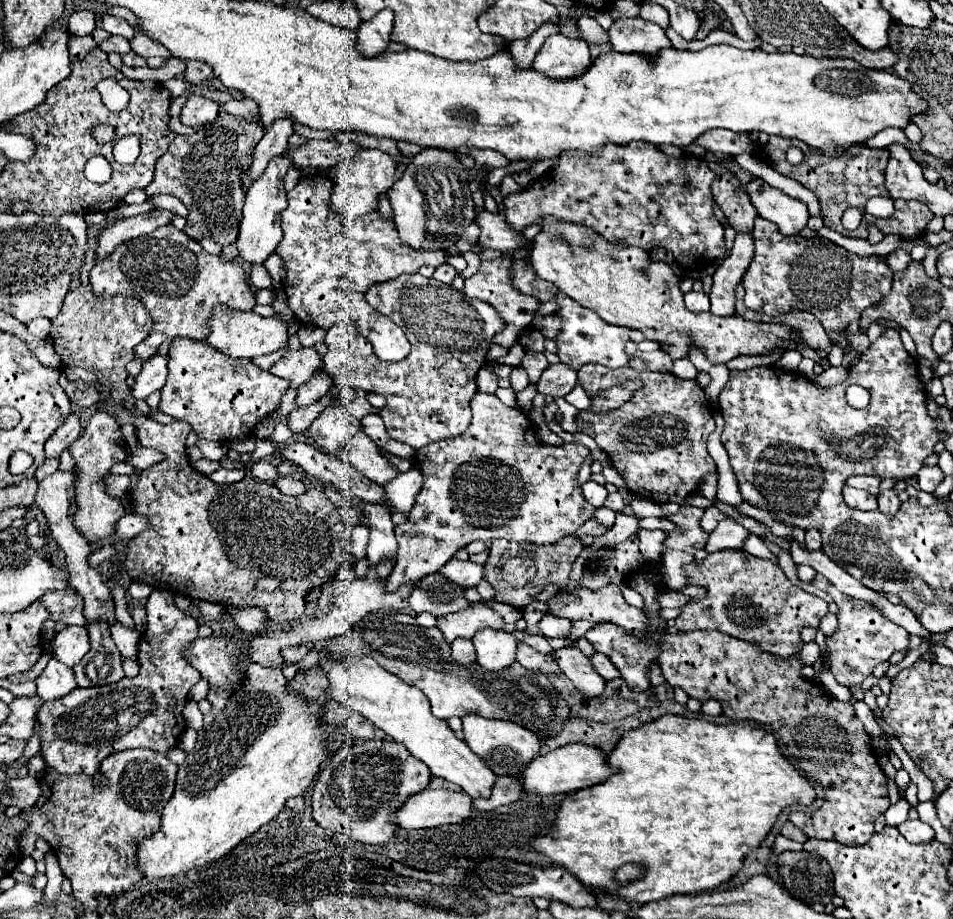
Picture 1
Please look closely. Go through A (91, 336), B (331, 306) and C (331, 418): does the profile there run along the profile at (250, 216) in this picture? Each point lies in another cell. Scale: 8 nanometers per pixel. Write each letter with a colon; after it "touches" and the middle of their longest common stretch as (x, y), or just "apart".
A: apart
B: touches (280, 223)
C: apart

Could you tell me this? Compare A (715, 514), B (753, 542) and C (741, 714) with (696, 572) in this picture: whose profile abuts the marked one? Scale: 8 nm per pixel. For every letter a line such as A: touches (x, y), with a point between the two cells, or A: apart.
A: apart
B: touches (760, 558)
C: touches (739, 638)

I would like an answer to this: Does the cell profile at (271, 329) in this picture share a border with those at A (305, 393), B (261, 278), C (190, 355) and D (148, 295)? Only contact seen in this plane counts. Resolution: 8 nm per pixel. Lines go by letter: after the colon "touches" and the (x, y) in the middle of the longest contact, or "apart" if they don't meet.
A: apart
B: apart
C: touches (226, 354)
D: touches (226, 308)

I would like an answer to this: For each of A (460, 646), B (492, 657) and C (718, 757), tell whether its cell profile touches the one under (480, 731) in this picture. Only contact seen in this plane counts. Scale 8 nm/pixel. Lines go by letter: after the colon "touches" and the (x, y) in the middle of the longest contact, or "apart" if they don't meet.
A: apart
B: apart
C: touches (528, 764)

